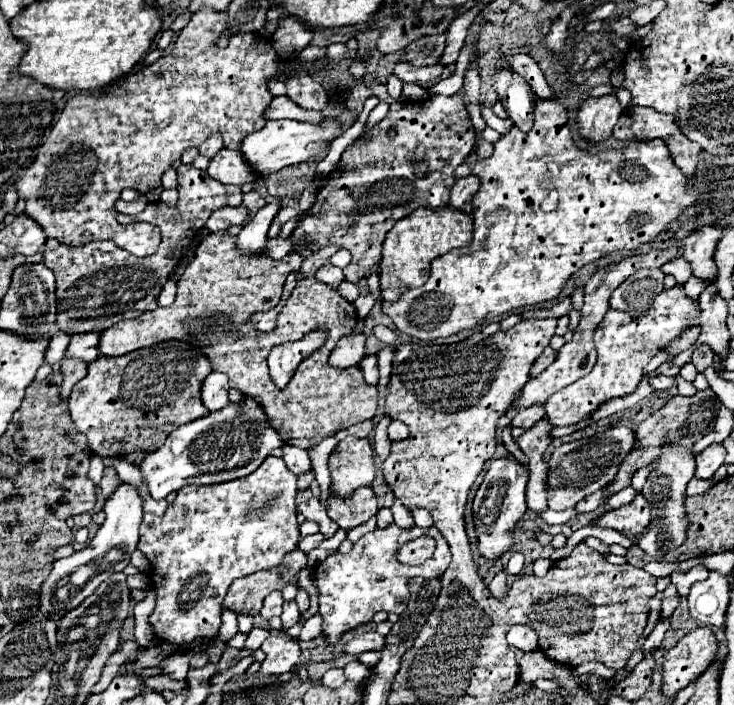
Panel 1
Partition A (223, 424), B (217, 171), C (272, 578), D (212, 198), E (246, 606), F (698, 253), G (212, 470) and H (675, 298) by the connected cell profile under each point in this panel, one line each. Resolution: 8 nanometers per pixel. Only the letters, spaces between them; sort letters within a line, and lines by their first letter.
A G
B
C E
D
F
H

